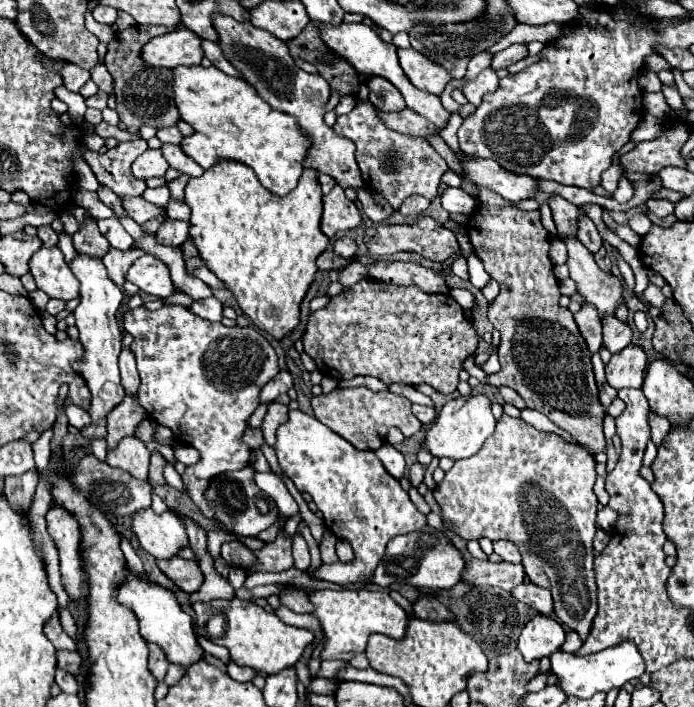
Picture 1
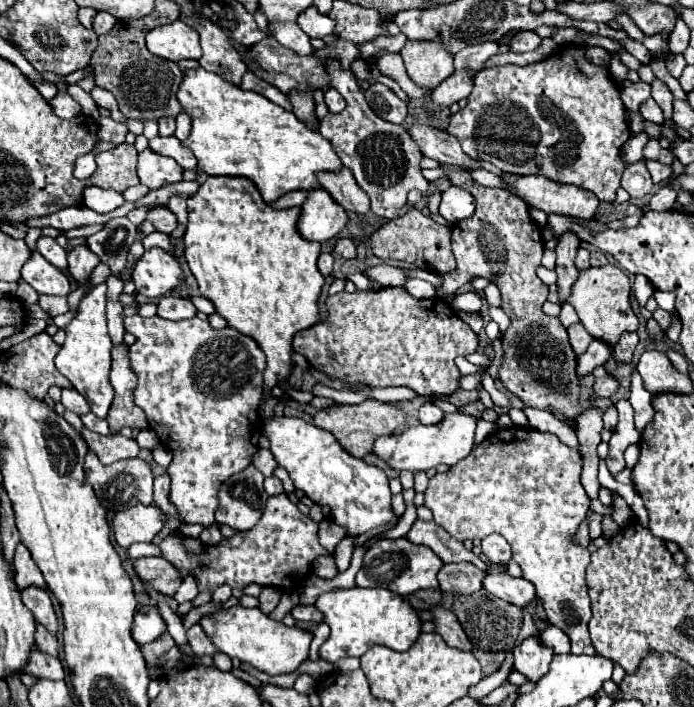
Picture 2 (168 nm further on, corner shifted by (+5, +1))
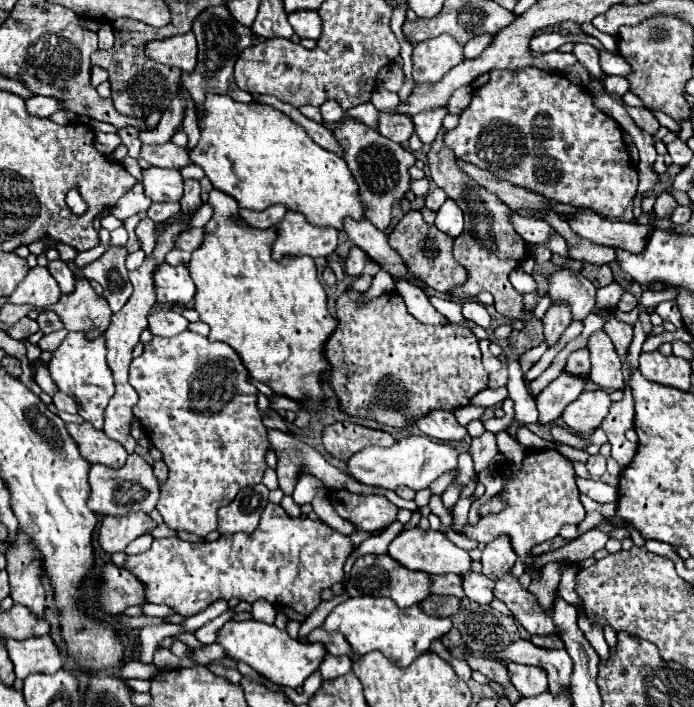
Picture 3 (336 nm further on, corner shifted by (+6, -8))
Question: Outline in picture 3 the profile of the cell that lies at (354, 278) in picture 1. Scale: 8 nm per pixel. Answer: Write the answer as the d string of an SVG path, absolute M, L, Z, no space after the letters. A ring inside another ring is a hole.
M395 280L395 292L405 300L409 314L413 314L417 320L421 320L425 324L447 324L449 322L441 312L437 312L429 304L425 292L419 286L415 286L407 280Z

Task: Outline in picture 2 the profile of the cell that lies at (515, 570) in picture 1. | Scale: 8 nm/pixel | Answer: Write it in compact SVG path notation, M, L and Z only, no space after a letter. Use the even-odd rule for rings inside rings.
M450 563L438 571L438 581L442 591L470 595L482 589L482 575L484 571L470 563Z

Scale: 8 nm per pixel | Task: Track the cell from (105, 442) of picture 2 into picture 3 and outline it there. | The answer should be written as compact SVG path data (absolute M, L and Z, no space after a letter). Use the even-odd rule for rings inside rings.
M89 422L67 424L67 430L89 464L103 464L107 468L121 468L125 464L127 450L119 442L107 438L105 432L95 430Z

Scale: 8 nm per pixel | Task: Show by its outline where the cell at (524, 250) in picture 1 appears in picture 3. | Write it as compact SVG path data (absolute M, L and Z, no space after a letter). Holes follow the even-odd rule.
M441 130L437 140L431 144L427 166L433 182L441 190L445 190L447 196L453 198L465 214L465 230L461 232L461 236L455 238L453 256L467 270L467 280L459 288L453 288L453 292L449 294L453 298L471 298L476 297L479 292L491 292L495 298L497 312L501 312L507 318L521 320L525 310L523 294L519 294L513 288L513 284L509 282L509 274L517 270L529 256L529 244L515 232L515 226L511 222L511 210L505 208L505 204L501 204L497 196L483 190L455 166L455 154L443 144L443 136L445 132Z

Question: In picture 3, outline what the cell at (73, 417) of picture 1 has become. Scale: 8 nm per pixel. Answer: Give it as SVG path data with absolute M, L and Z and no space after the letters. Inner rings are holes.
M55 392L55 396L53 396L53 404L55 404L55 408L59 410L59 412L69 412L69 414L77 414L77 402L73 400L73 398L69 398L67 394L63 394L63 392Z

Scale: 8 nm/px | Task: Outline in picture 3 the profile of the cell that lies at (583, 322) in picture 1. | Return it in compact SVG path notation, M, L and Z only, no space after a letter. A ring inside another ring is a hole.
M581 348L581 350L575 350L575 352L569 354L567 364L565 364L567 372L571 372L575 376L587 376L589 368L591 368L591 362L589 362L587 348Z

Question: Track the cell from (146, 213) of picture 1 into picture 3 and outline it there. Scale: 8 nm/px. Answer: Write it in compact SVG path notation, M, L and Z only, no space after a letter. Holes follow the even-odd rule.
M189 228L185 232L181 232L181 236L177 236L177 248L179 250L187 250L187 252L193 252L203 240L203 232L201 228Z

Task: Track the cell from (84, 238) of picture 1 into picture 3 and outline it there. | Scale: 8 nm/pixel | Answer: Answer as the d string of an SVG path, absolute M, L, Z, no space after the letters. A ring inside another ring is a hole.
M75 278L71 296L61 296L51 310L57 312L69 332L85 332L89 338L103 332L113 316L107 300L95 294L87 278Z

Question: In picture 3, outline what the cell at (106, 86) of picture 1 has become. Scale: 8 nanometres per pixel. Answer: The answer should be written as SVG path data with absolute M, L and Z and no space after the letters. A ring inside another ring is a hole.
M125 126L125 128L119 128L119 138L121 142L129 148L129 156L139 160L139 148L141 148L141 140L139 140L139 128L135 126Z

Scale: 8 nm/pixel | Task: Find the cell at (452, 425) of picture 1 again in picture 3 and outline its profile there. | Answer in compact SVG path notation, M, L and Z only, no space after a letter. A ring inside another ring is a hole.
M407 436L397 440L389 448L381 446L363 448L347 462L347 466L349 474L367 486L381 486L389 490L395 490L397 486L407 486L417 492L427 488L441 474L455 470L459 454L461 454L459 448L455 448L453 444L441 444L437 440L429 440L427 436Z

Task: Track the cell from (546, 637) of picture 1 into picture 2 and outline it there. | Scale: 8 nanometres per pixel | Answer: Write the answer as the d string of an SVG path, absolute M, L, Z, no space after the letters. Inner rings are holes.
M530 637L520 647L514 649L514 669L522 673L528 681L536 683L540 677L548 673L552 657L554 657L554 651L550 651L548 647L542 647L538 643L538 637Z

